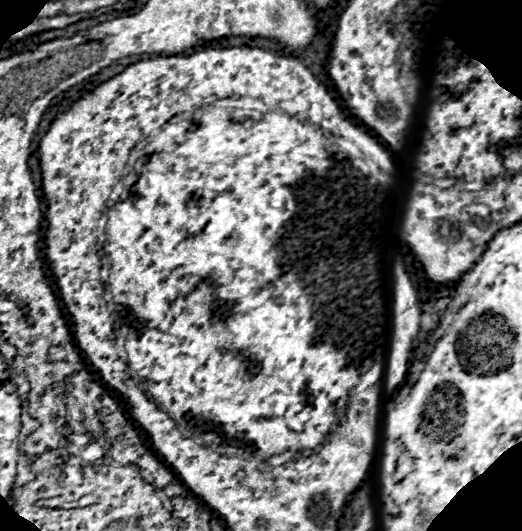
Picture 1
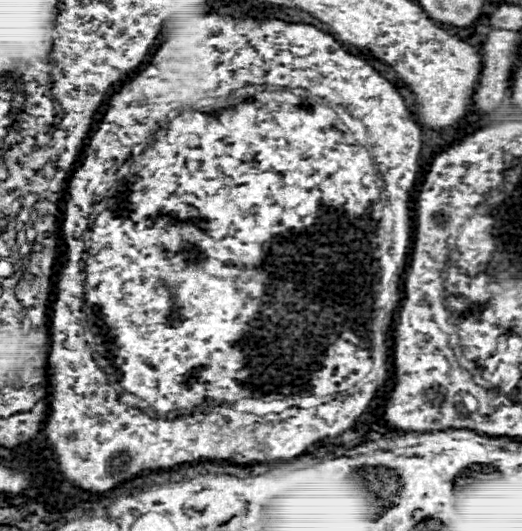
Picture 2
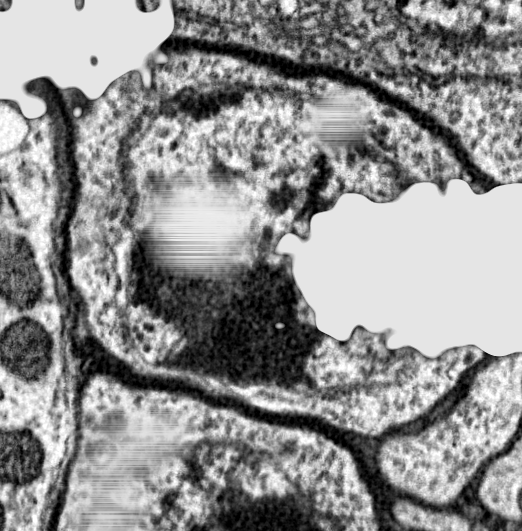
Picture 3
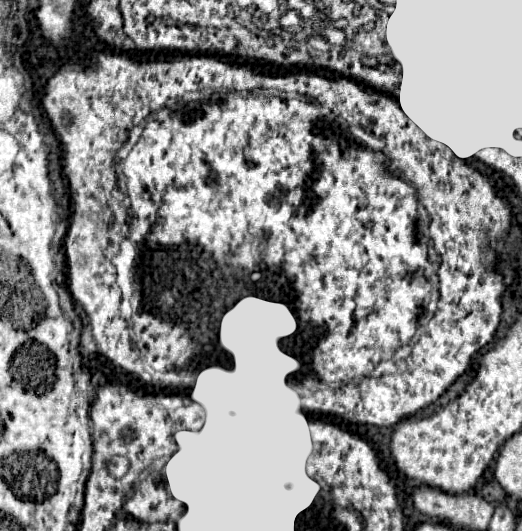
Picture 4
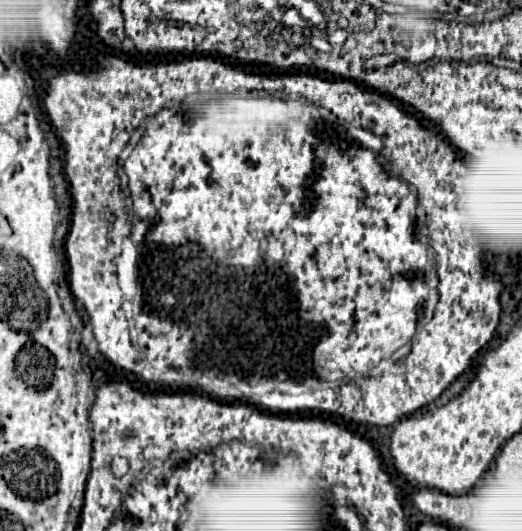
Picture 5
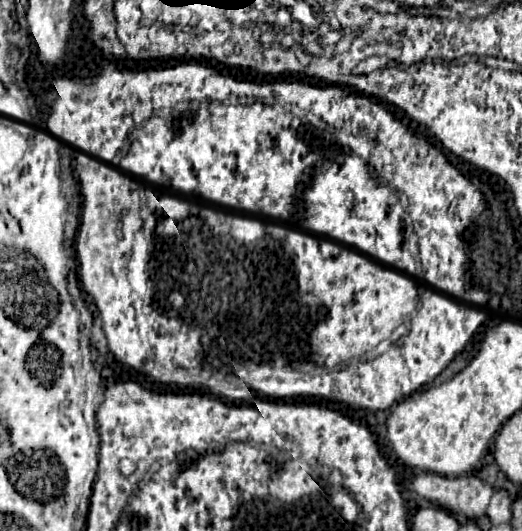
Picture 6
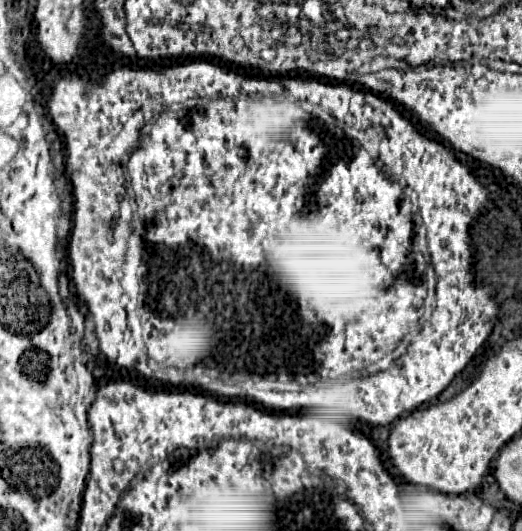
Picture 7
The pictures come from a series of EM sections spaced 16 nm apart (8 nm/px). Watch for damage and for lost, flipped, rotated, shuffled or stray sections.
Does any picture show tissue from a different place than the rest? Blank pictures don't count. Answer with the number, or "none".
none

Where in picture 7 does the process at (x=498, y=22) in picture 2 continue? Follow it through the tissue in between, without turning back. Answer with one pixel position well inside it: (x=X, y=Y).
(x=501, y=530)

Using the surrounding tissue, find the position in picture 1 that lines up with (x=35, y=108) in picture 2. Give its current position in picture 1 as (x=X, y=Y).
(x=1, y=315)

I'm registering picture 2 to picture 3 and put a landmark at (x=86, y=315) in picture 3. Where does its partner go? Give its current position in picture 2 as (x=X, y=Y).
(x=329, y=434)

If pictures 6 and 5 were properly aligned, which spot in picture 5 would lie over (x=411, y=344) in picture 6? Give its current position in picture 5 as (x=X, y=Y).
(x=412, y=363)

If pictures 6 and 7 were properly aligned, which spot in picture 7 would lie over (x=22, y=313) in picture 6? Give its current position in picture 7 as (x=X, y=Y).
(x=13, y=317)

